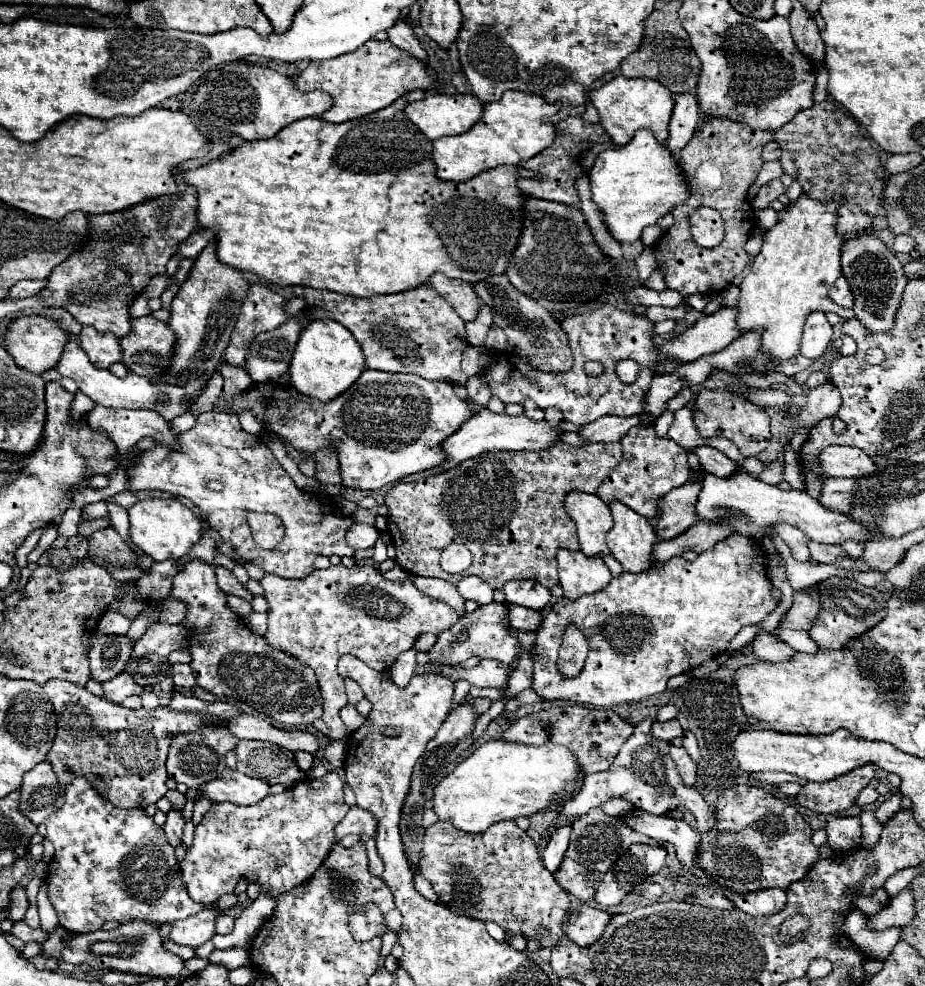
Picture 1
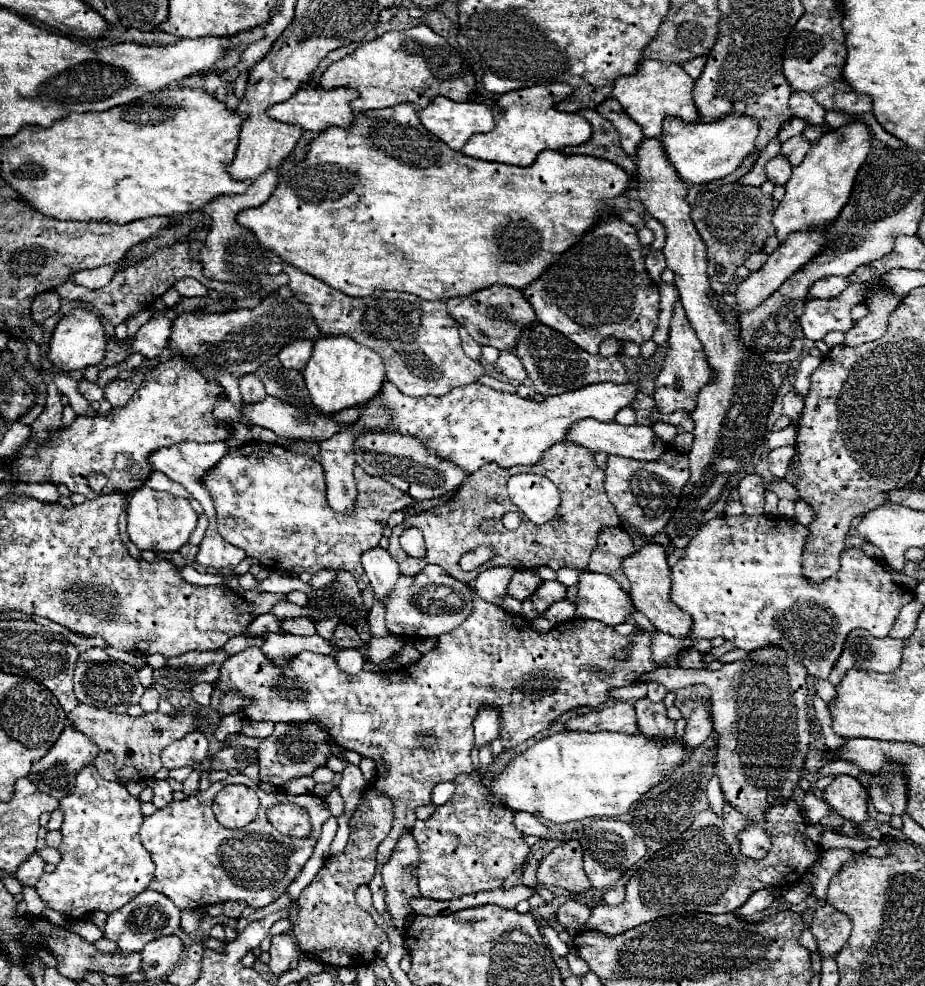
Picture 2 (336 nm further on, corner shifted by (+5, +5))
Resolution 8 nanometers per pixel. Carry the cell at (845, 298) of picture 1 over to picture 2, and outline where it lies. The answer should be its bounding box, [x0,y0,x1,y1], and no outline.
[810,277,848,299]

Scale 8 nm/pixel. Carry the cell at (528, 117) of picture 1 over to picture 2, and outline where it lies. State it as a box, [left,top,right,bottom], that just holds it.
[460,83,592,167]

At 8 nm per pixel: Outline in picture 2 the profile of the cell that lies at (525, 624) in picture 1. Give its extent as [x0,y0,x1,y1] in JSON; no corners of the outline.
[542,601,576,627]

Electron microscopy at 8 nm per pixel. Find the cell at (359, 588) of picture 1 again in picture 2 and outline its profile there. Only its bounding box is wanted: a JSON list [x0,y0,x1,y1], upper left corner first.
[382,565,472,641]

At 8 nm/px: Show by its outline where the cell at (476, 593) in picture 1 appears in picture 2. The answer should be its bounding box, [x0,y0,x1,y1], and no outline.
[474,567,514,605]

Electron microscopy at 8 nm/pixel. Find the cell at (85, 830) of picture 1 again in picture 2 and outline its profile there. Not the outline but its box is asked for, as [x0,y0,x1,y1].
[36,765,154,919]

